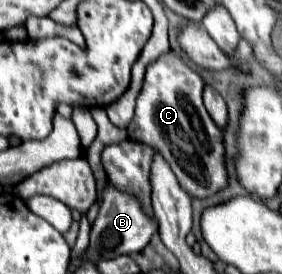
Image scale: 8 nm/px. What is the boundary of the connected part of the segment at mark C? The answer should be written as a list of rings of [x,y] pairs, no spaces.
[[[172,51],[162,55],[148,67],[144,87],[138,95],[136,115],[128,125],[128,137],[156,147],[168,159],[180,187],[198,199],[212,197],[228,185],[224,137],[202,103],[202,87],[200,75],[178,55],[172,55]]]

